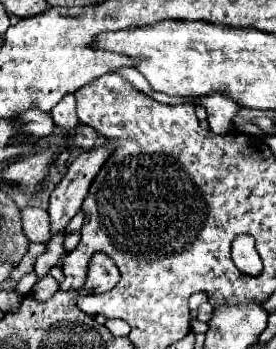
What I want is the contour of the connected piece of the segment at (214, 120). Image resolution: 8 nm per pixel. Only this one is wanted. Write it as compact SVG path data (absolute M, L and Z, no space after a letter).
M221 92L201 96L199 104L205 106L207 120L209 120L209 130L215 132L215 134L229 132L229 120L233 120L235 114L241 112L241 108L243 108L239 102L235 102L233 98L227 98Z

